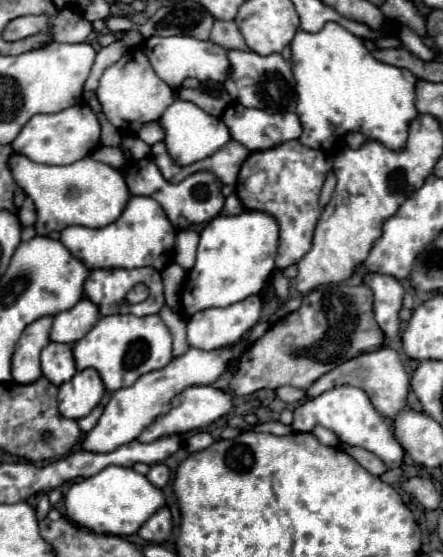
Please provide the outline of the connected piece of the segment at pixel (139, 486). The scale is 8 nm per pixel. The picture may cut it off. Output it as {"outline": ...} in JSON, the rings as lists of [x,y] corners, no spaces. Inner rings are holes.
{"outline":[[[108,466],[102,472],[74,482],[64,496],[66,516],[78,526],[96,534],[130,536],[134,534],[158,508],[164,506],[164,496],[154,488],[146,476],[124,466]]]}

